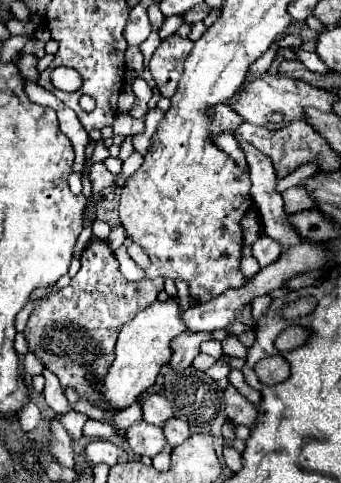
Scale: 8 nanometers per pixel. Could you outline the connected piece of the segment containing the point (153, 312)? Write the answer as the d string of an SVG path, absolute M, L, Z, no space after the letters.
M168 299L164 303L154 301L122 327L114 347L116 359L108 367L108 373L104 377L98 377L94 373L86 375L88 385L96 387L96 391L102 393L104 401L110 403L112 411L128 409L138 399L140 393L144 393L154 385L160 367L170 361L170 341L184 331L180 315L182 307L178 299Z

